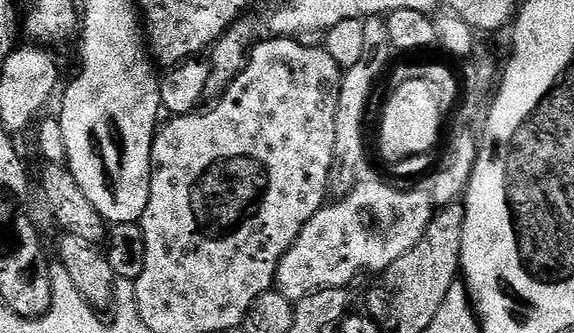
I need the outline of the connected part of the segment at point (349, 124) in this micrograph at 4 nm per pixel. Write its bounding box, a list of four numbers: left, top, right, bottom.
[330,16,394,194]

